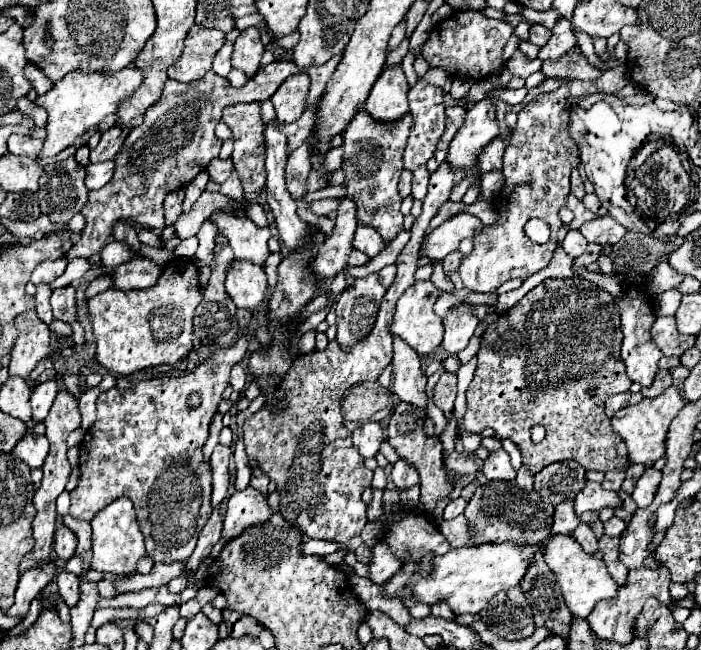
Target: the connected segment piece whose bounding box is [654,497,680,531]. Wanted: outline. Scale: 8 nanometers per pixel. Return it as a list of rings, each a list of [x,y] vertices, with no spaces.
[[[674,497],[674,501],[672,501],[672,503],[662,505],[662,507],[658,509],[658,525],[654,527],[656,531],[666,531],[666,529],[674,523],[674,511],[676,511],[678,503],[680,503],[680,499],[678,499],[678,497]]]

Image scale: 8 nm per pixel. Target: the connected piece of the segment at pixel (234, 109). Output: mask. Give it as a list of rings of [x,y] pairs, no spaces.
[[[234,103],[226,105],[222,111],[222,121],[232,129],[234,133],[234,153],[232,163],[238,171],[238,177],[244,185],[246,193],[262,191],[266,185],[266,143],[264,143],[264,121],[260,115],[260,103]]]

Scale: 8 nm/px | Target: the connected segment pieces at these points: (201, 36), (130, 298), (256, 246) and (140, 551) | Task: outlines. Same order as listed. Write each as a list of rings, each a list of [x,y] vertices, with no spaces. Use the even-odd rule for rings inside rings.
[[[194,25],[186,37],[186,49],[168,69],[168,77],[180,83],[192,83],[212,69],[216,51],[226,43],[226,33]]]
[[[194,261],[170,265],[152,289],[108,289],[88,299],[88,313],[96,337],[96,361],[116,375],[132,375],[154,365],[174,365],[192,351],[192,319],[202,301]]]
[[[224,211],[212,213],[212,219],[218,225],[220,235],[224,235],[230,241],[236,259],[252,261],[256,265],[266,263],[270,255],[268,239],[272,237],[268,226],[258,227],[248,217],[234,217],[234,215],[226,215]]]
[[[118,497],[92,521],[92,569],[102,573],[134,573],[138,559],[146,555],[144,537],[136,523],[136,511],[128,497]]]

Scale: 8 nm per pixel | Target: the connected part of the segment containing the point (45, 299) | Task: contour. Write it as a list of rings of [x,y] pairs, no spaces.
[[[38,285],[38,291],[36,291],[36,313],[46,325],[50,325],[54,321],[52,309],[50,309],[50,295],[52,295],[50,285]]]

